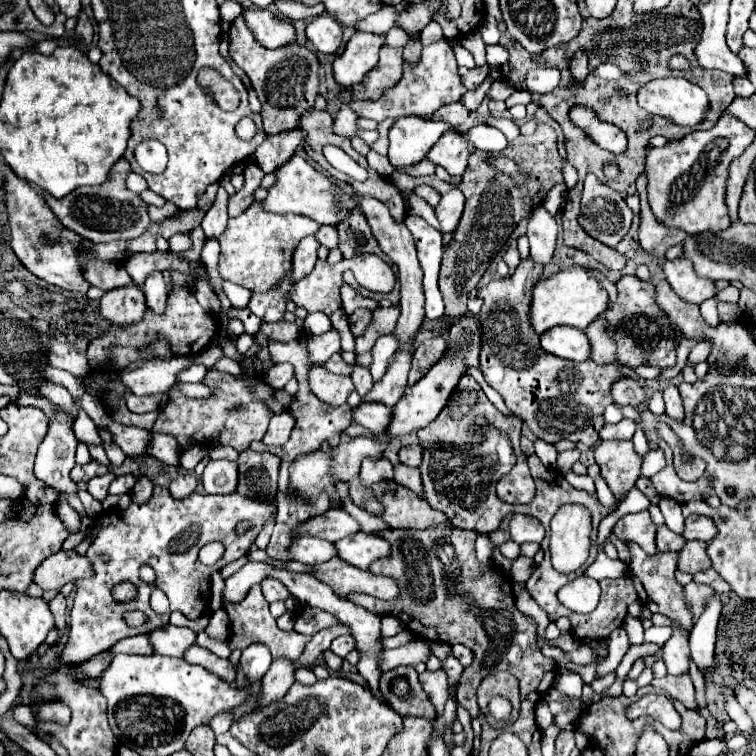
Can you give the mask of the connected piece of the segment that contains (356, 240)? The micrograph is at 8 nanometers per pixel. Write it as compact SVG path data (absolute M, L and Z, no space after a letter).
M353 210L351 216L337 226L337 230L339 230L339 250L341 250L343 258L353 258L353 254L369 252L369 254L375 254L375 256L379 256L390 264L396 277L398 276L397 267L391 262L390 258L383 253L379 244L375 242L373 234L371 234L371 230L369 230L369 224L367 224L365 216L363 216L359 210Z

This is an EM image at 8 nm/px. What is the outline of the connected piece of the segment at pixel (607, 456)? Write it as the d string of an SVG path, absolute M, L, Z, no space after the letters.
M601 442L597 446L601 478L611 488L617 504L635 486L641 476L641 458L633 448L633 442Z

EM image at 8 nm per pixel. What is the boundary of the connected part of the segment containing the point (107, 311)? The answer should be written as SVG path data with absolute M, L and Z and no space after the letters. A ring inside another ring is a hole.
M123 286L107 292L101 298L99 312L101 316L115 326L133 326L143 320L143 312L147 310L141 286Z

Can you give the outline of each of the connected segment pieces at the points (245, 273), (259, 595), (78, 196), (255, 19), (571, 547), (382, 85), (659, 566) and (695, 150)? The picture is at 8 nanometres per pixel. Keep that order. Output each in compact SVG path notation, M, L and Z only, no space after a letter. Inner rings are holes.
M255 202L241 216L229 218L225 232L219 236L221 258L219 274L223 280L235 282L251 292L269 292L291 268L291 256L299 240L315 234L321 226L307 216L281 216L263 210L261 202Z
M255 584L255 588L251 588L245 596L245 600L237 602L237 604L227 604L225 606L229 618L231 618L231 650L245 650L249 644L253 642L261 642L261 644L267 644L273 658L291 658L291 660L297 660L301 654L303 654L303 648L305 644L309 642L309 636L303 636L303 634L297 634L295 630L291 632L283 632L277 624L275 624L275 618L271 616L269 612L269 602L263 598L263 592L261 592L261 586Z
M121 158L113 166L111 176L105 184L77 188L71 196L65 196L61 200L55 200L49 194L45 194L45 202L55 212L55 216L61 220L63 226L67 226L69 230L77 232L79 236L91 242L113 242L113 240L139 238L141 234L147 232L147 228L151 226L151 220L149 220L147 204L143 202L143 198L131 192L125 184L125 178L129 172L131 172L131 166L127 164L125 158Z
M243 8L243 18L247 28L251 28L255 42L259 42L263 48L279 48L295 40L295 28L291 22L275 16L265 8Z
M565 504L551 520L551 560L563 572L575 572L589 558L591 512L579 504Z
M383 46L377 66L367 72L365 80L351 88L355 100L379 100L383 90L393 88L403 76L403 48Z
M627 544L631 550L631 564L629 564L629 576L637 588L639 600L643 606L647 606L653 614L665 614L671 620L675 620L675 624L679 628L683 628L685 632L691 632L693 628L693 614L685 602L685 594L683 594L683 586L677 582L675 578L675 570L677 570L677 560L679 554L677 552L663 552L663 554L655 554L655 556L647 556L637 544Z
M723 114L711 130L697 130L681 140L669 140L663 148L647 152L645 172L649 174L649 208L653 216L687 234L721 232L731 226L725 206L725 186L729 164L755 138L755 130L731 114Z

